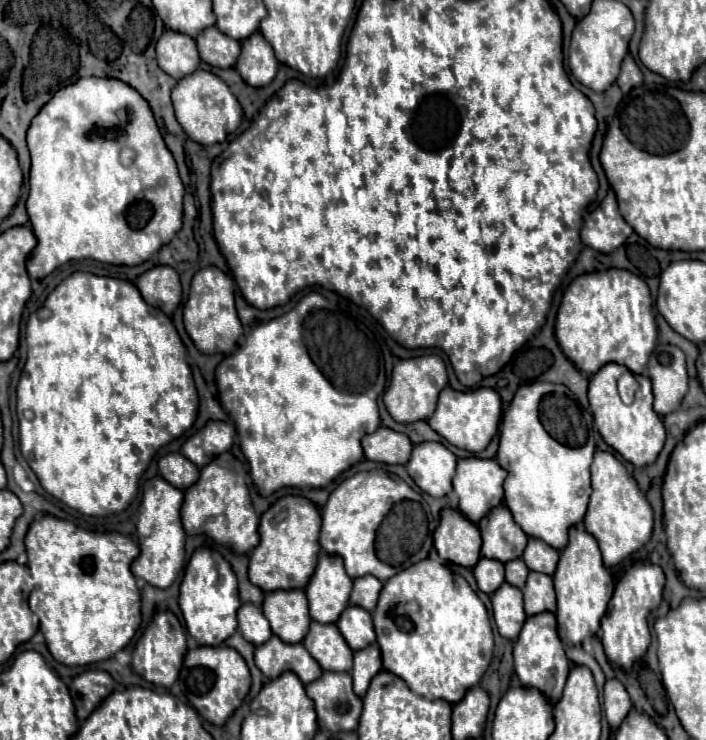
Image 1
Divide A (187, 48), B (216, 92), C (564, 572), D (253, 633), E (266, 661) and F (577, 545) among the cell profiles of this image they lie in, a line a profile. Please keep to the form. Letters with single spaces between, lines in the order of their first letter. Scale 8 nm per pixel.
A
B
C F
D
E

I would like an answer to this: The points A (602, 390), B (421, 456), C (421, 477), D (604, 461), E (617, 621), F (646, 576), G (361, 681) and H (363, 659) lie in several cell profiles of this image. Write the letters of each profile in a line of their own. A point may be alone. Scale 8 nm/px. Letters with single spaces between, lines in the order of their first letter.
A
B C
D
E F
G H

